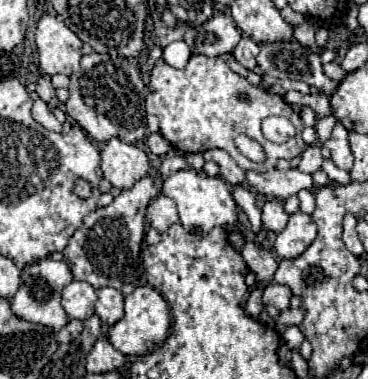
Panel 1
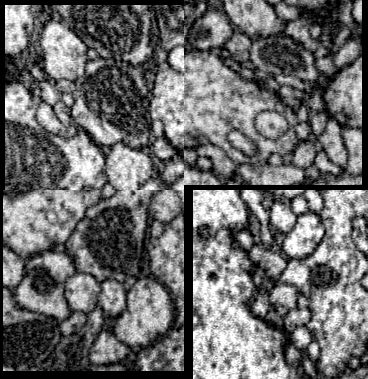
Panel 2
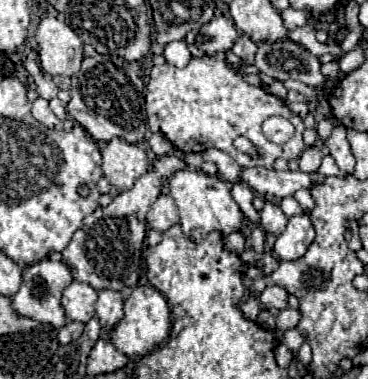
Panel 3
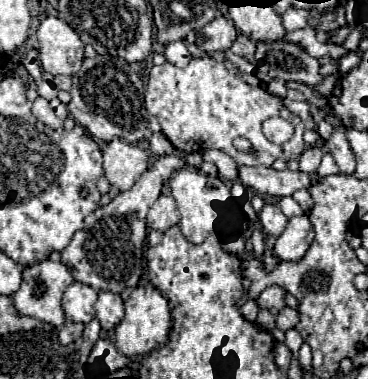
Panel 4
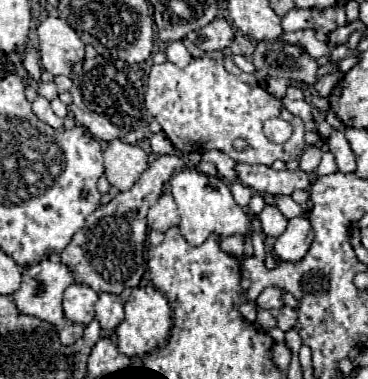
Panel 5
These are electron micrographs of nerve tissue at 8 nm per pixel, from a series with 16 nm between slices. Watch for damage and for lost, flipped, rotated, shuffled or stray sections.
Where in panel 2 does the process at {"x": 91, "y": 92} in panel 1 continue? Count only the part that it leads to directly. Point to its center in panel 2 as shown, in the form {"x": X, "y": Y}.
{"x": 112, "y": 103}

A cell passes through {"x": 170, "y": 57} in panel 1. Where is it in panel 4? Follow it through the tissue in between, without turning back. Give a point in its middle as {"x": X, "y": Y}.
{"x": 176, "y": 53}

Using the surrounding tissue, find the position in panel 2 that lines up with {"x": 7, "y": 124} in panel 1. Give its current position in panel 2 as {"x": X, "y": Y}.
{"x": 12, "y": 129}

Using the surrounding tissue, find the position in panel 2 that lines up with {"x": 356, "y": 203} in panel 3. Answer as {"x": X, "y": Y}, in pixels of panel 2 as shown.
{"x": 364, "y": 202}

